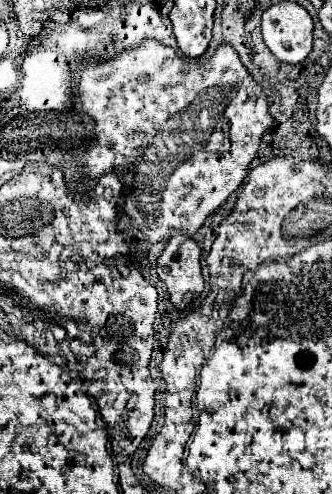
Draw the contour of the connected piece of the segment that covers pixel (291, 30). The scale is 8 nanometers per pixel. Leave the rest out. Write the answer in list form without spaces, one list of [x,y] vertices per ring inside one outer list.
[[[279,1],[263,11],[261,31],[269,51],[285,63],[301,63],[313,47],[313,19],[299,3]]]

